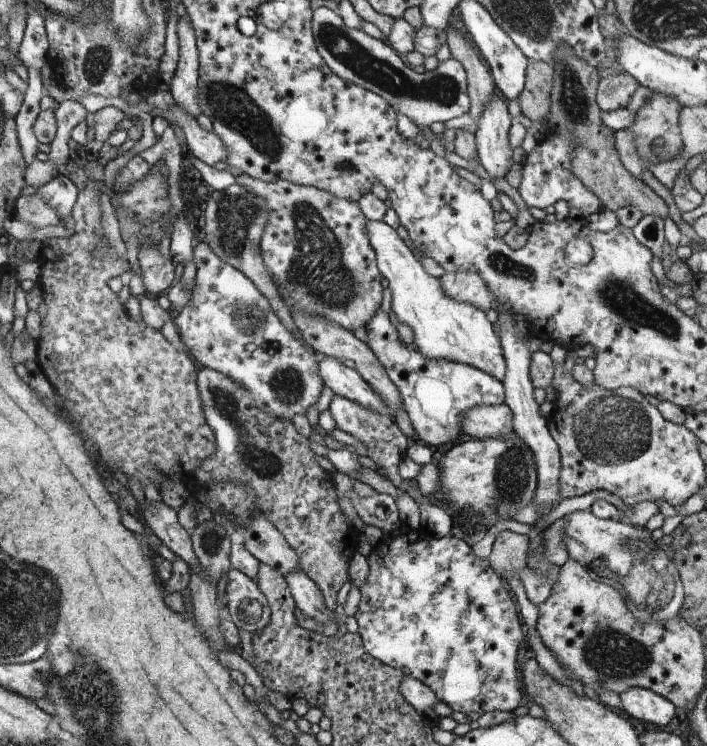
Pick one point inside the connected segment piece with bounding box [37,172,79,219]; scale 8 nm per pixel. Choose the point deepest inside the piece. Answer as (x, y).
(60, 193)

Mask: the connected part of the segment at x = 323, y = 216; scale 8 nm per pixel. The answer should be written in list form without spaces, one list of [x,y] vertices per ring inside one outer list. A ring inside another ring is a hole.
[[[238,175],[237,182],[266,201],[268,222],[261,238],[261,255],[278,288],[279,296],[289,308],[323,316],[345,329],[364,327],[378,314],[382,302],[382,275],[376,266],[376,252],[372,248],[366,228],[367,218],[356,201],[310,185],[299,185],[287,180],[266,182],[248,175]]]

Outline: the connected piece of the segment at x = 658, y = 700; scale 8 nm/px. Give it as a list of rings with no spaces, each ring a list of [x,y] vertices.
[[[628,687],[619,695],[620,707],[636,720],[650,722],[654,726],[666,726],[676,715],[674,703],[652,689]]]

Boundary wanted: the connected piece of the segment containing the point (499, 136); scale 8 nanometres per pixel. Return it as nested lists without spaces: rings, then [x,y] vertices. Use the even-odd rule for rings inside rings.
[[[496,94],[483,106],[475,132],[478,162],[494,178],[502,178],[512,164],[512,148],[508,144],[510,124],[513,122],[510,122],[506,102]]]

